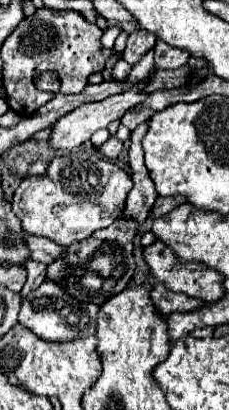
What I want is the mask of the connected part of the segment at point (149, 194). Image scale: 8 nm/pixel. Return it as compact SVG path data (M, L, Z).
M147 121L137 125L133 135L131 135L131 145L129 145L129 167L131 167L131 181L133 189L129 191L127 203L125 203L125 215L135 217L139 223L143 223L149 215L149 209L153 207L157 199L155 185L149 177L149 171L143 163L143 149L141 149L141 139L147 133Z

